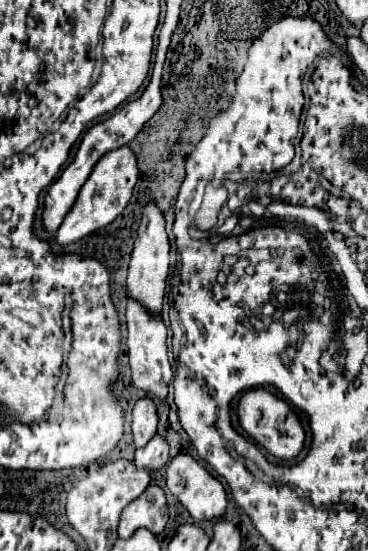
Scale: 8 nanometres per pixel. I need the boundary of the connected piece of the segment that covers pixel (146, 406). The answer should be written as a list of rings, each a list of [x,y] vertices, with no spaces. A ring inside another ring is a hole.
[[[143,397],[135,403],[133,407],[133,437],[135,437],[135,447],[143,447],[149,443],[149,439],[157,433],[157,407],[151,397]]]

